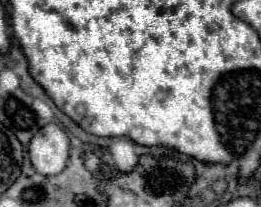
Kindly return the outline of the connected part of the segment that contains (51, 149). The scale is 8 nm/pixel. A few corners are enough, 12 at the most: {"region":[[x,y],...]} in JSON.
{"region":[[47,123],[31,139],[31,165],[57,175],[69,159],[69,137]]}

